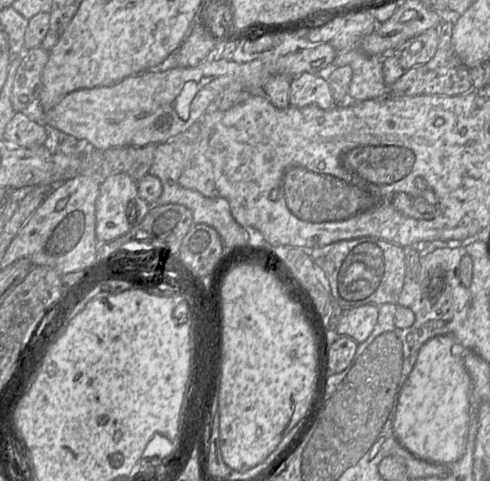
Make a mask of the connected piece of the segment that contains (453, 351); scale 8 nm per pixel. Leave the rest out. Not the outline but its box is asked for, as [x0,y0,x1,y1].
[393,335,470,464]

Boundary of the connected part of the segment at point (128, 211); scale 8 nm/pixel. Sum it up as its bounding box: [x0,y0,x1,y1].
[95,173,150,243]

